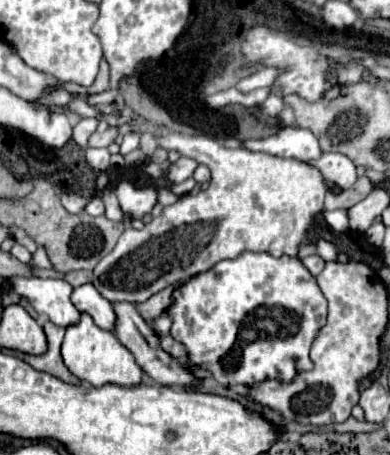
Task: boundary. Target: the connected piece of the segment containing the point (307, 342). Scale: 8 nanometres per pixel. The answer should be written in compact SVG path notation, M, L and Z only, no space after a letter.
M241 253L237 259L227 259L227 261L221 261L217 263L211 271L205 271L205 273L199 273L195 277L189 279L189 283L185 283L181 289L175 291L173 295L173 305L167 309L167 313L171 315L173 319L173 327L171 327L171 335L173 339L181 341L187 351L189 351L189 359L207 369L215 381L223 387L235 387L235 385L243 385L243 387L251 387L253 383L259 383L259 381L265 381L265 379L281 379L281 381L291 381L295 377L297 371L301 369L311 369L311 359L307 355L307 351L311 349L311 343L317 335L317 331L323 327L325 323L325 317L327 317L327 299L323 297L323 293L319 291L317 283L315 283L315 277L303 267L303 263L299 259L293 259L293 257L273 257L269 253Z

